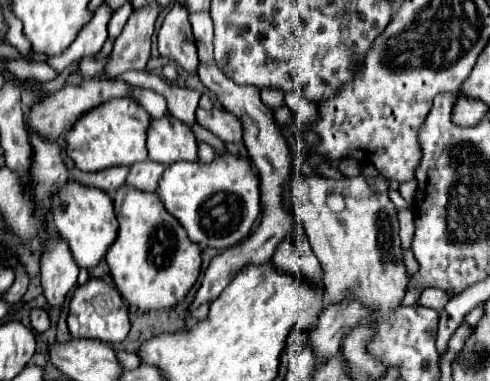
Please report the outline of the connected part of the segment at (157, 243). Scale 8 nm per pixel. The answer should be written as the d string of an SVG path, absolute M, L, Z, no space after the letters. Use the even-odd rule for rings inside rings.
M121 186L113 198L119 220L117 242L105 256L111 278L121 296L139 312L165 310L185 300L201 272L201 250L189 242L185 228L161 210L157 194L141 194L131 186Z

